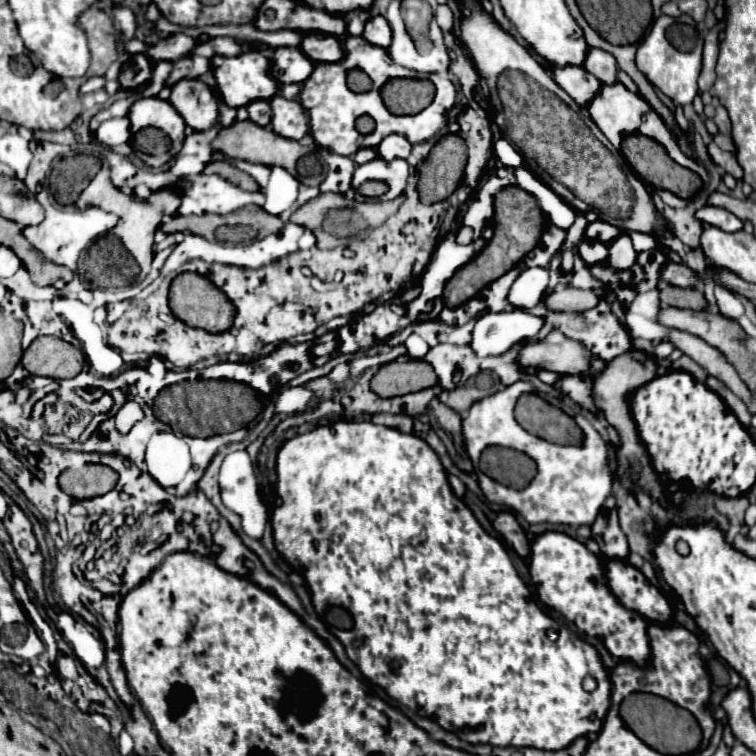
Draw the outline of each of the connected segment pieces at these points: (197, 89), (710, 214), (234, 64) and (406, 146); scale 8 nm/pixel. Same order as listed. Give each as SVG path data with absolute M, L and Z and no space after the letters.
M183 78L171 86L169 104L193 130L207 130L217 124L219 108L213 90L195 78Z
M703 206L701 210L695 212L695 218L701 222L701 224L709 224L709 226L715 226L723 232L737 232L743 228L743 222L729 214L725 208L715 208L715 206Z
M245 50L245 54L233 58L225 58L225 56L211 58L211 68L217 80L217 88L223 96L223 102L231 108L247 106L253 100L269 100L271 96L277 94L279 84L269 74L269 60L259 50Z
M391 134L387 138L381 140L381 144L375 148L377 156L383 160L395 160L395 158L407 158L411 152L411 144L405 136L399 134Z

